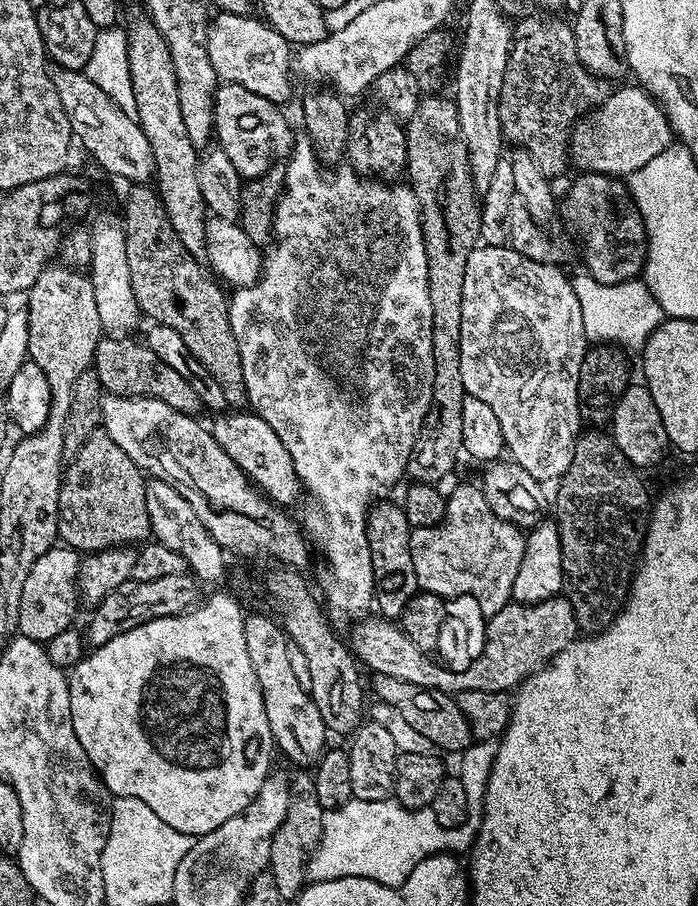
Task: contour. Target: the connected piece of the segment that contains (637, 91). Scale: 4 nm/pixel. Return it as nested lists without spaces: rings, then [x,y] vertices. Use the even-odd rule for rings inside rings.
[[[633,86],[633,88],[624,88],[621,92],[613,91],[611,95],[612,104],[608,104],[608,108],[604,108],[601,103],[597,103],[592,108],[596,116],[588,115],[588,120],[584,120],[584,124],[580,124],[580,128],[572,125],[570,130],[576,133],[575,167],[584,174],[627,178],[642,166],[646,166],[646,162],[650,162],[650,158],[658,158],[658,154],[662,154],[662,150],[669,148],[664,140],[667,140],[671,145],[674,140],[674,133],[663,108],[643,88]]]

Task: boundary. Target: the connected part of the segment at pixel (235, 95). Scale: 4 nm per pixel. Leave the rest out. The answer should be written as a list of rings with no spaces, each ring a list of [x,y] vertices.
[[[225,83],[218,88],[214,128],[234,172],[264,175],[273,171],[275,160],[284,160],[291,154],[292,128],[280,111],[272,101],[237,84]]]

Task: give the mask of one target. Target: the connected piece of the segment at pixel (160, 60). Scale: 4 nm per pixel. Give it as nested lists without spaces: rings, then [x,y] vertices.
[[[145,18],[133,26],[128,41],[128,57],[136,99],[135,119],[143,128],[158,165],[158,195],[164,201],[169,222],[184,243],[184,249],[193,254],[203,253],[208,243],[207,224],[210,216],[206,207],[206,188],[202,180],[200,184],[200,172],[196,169],[196,144],[188,131],[188,122],[180,105],[179,82],[171,50],[165,36],[151,19]]]

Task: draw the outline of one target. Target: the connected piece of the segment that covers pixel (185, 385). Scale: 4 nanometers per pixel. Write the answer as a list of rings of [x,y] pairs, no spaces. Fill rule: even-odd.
[[[101,339],[96,348],[94,361],[94,373],[100,379],[100,384],[114,396],[149,396],[155,400],[166,402],[166,406],[174,406],[174,410],[196,414],[201,411],[202,405],[198,394],[194,392],[194,386],[173,370],[166,366],[162,358],[153,354],[151,347],[140,344],[128,344],[125,348],[116,348],[115,339]],[[199,410],[199,411],[198,411]]]

